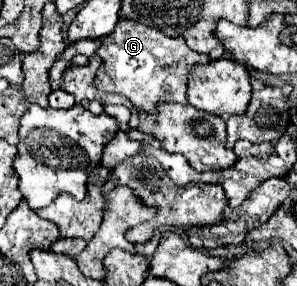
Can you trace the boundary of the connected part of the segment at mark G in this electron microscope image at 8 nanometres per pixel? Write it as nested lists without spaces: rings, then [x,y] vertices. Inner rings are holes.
[[[120,17],[116,29],[108,37],[102,37],[96,53],[102,59],[102,67],[96,71],[94,85],[100,91],[124,95],[134,107],[146,113],[156,113],[158,103],[188,103],[188,69],[192,65],[210,63],[208,55],[192,51],[182,37],[166,37],[162,31],[126,17]]]

